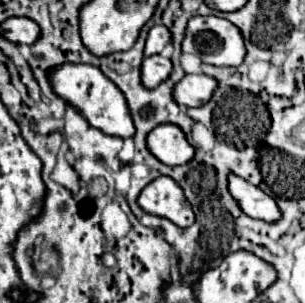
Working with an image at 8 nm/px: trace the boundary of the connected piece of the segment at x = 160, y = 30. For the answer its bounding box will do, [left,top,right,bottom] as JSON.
[144,24,172,56]

